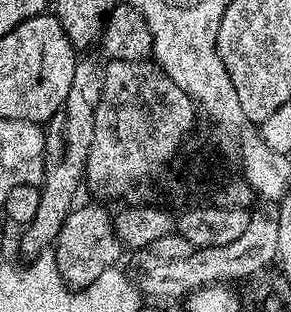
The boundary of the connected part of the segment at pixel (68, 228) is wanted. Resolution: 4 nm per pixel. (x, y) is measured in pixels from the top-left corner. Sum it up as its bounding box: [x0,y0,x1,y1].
[53,204,123,290]

